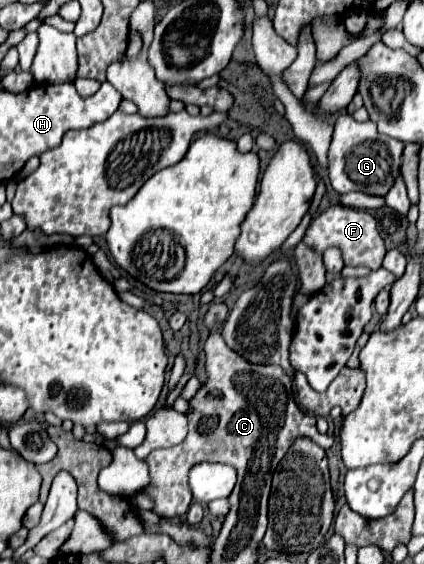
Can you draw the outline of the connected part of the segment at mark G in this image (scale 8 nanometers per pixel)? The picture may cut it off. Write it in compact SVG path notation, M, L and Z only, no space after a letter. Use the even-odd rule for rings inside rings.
M341 113L335 121L335 131L329 147L329 179L331 187L337 193L349 193L349 191L361 191L369 195L385 197L387 191L395 185L399 177L399 165L401 165L401 153L403 143L395 141L393 137L387 137L387 145L379 141L379 133L371 121L359 123L351 115Z

